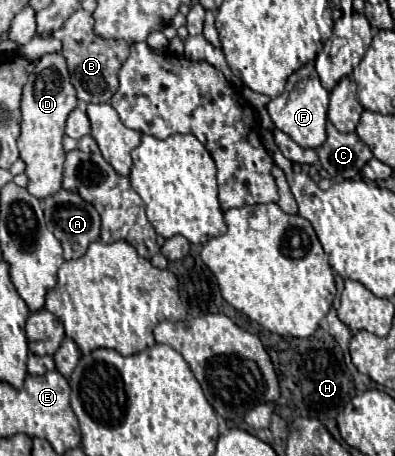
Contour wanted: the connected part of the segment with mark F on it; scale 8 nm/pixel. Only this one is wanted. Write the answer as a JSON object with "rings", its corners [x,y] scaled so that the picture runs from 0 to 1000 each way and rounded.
{"rings":[[[775,138],[754,156],[744,156],[729,169],[719,204],[704,208],[699,217],[689,217],[673,230],[673,239],[678,239],[684,257],[689,257],[689,270],[704,283],[714,283],[724,296],[734,296],[739,309],[749,309],[759,322],[800,327],[825,309],[830,200],[810,186],[795,138]]]}

